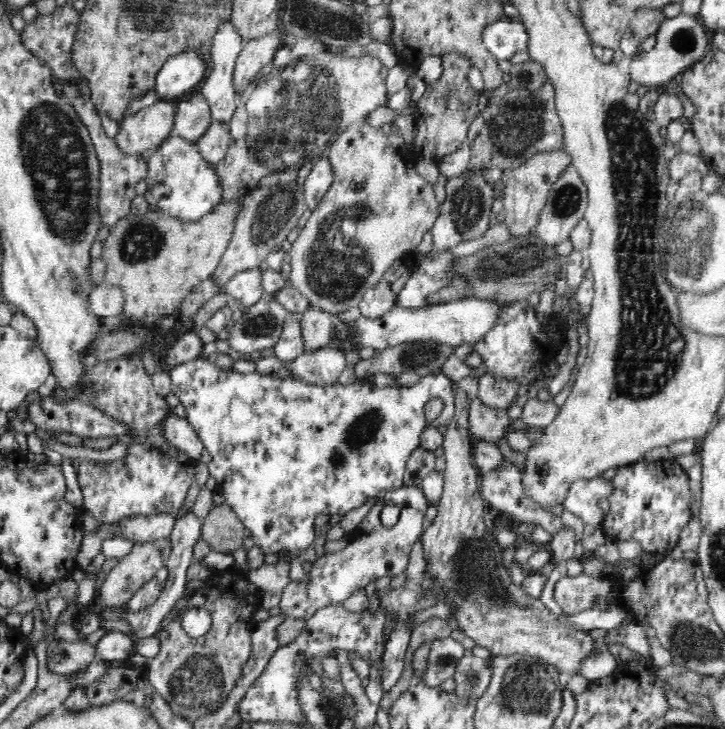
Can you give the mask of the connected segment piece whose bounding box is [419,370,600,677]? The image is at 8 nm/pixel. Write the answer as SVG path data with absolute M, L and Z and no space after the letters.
M472 370L470 374L455 381L455 415L447 424L448 428L446 428L443 442L446 468L442 473L441 499L437 506L435 519L430 524L426 524L419 534L423 554L427 560L427 572L440 580L440 587L446 591L444 599L450 599L450 601L460 605L454 624L462 627L466 636L474 639L477 644L490 648L494 656L518 653L525 656L540 657L542 661L558 669L563 677L582 676L586 660L600 656L598 642L588 632L576 630L571 623L554 615L540 599L530 600L526 598L523 589L512 582L510 575L506 573L502 565L503 549L498 548L494 542L494 536L490 536L490 540L486 540L486 525L482 520L484 498L480 493L480 473L478 468L474 466L473 447L476 444L476 439L472 435L473 429L470 421L472 402L479 398L480 378L482 376L476 370Z

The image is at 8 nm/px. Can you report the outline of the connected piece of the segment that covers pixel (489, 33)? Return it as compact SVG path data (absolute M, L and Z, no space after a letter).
M503 19L486 29L484 42L498 60L510 60L518 52L529 50L530 33L520 20Z

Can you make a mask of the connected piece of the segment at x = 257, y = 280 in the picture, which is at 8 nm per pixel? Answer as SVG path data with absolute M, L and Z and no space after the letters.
M259 267L236 273L226 284L225 295L230 301L238 301L238 307L251 307L263 296L261 286L261 271Z

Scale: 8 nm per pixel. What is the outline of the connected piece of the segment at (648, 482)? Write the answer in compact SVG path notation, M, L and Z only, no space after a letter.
M676 459L646 460L619 466L608 479L610 510L603 514L599 528L606 540L637 542L646 554L669 554L678 546L682 532L692 520L691 497L687 472Z

